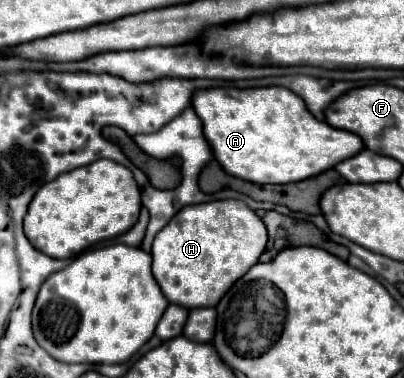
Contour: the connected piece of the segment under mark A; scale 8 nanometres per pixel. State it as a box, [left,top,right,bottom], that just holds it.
[191,86,363,184]

